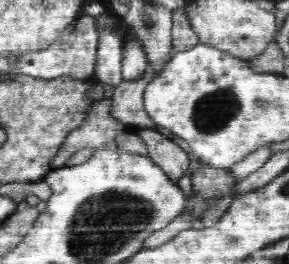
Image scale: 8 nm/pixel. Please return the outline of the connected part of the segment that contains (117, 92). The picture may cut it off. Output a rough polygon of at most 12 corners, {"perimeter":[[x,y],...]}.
{"perimeter":[[152,66],[114,86],[112,116],[123,124],[154,129],[144,107]]}

